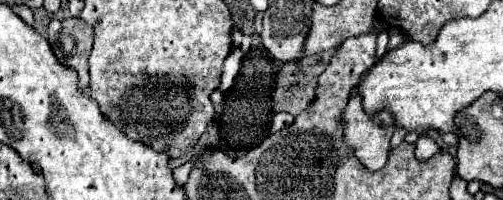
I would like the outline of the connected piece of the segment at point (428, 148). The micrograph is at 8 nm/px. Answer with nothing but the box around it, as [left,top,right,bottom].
[416,135,438,161]

